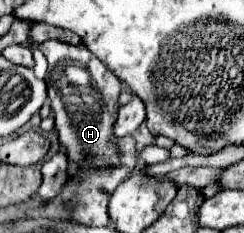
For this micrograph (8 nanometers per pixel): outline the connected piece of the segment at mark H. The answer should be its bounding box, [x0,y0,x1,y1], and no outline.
[40,40,120,164]

